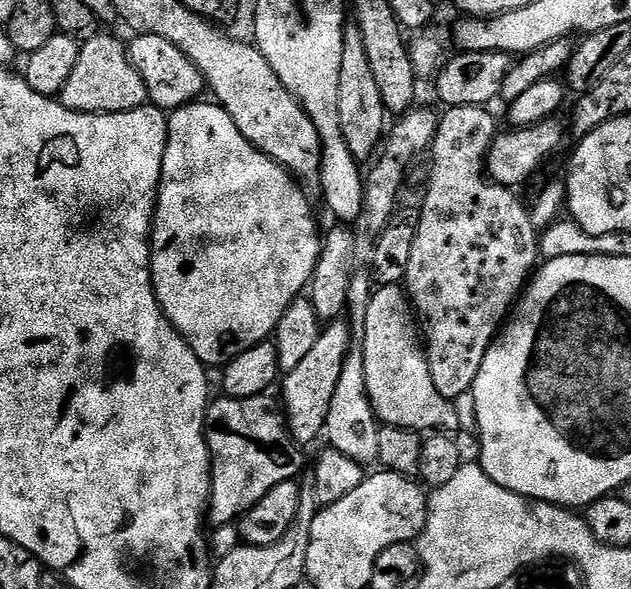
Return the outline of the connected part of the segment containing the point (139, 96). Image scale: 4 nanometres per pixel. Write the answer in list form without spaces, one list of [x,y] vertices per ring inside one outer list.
[[[99,32],[96,37],[81,43],[82,51],[76,60],[76,68],[72,68],[72,76],[68,76],[68,84],[64,84],[60,101],[64,108],[75,110],[81,114],[119,114],[135,110],[147,105],[146,89],[144,80],[140,80],[140,72],[132,68],[132,60],[126,51],[127,43],[106,32]]]

